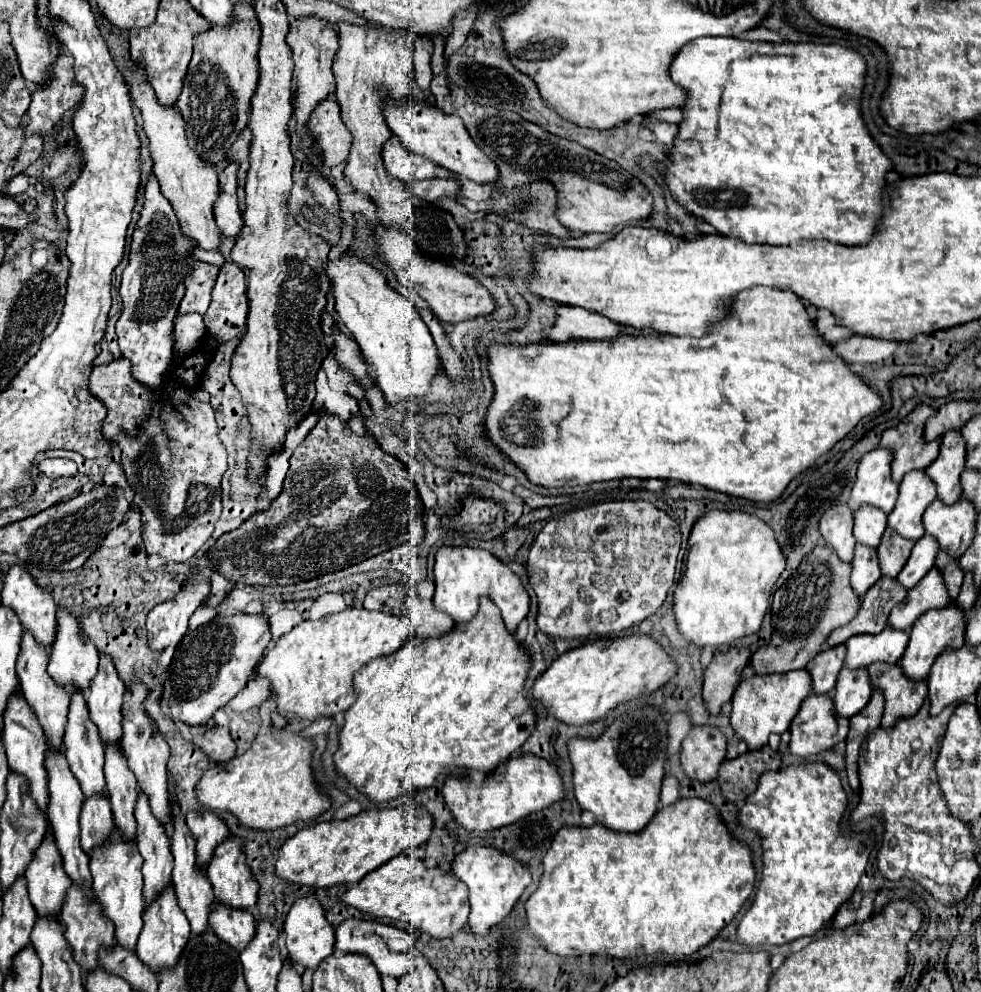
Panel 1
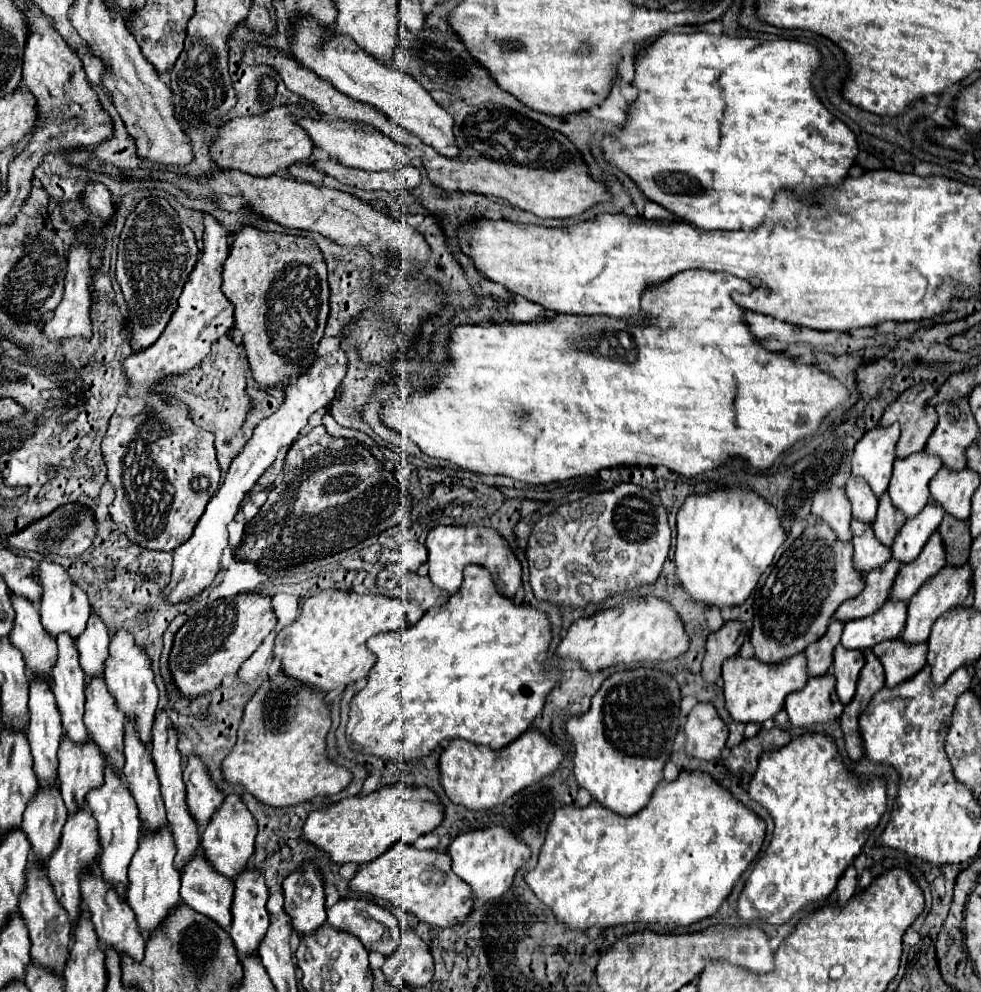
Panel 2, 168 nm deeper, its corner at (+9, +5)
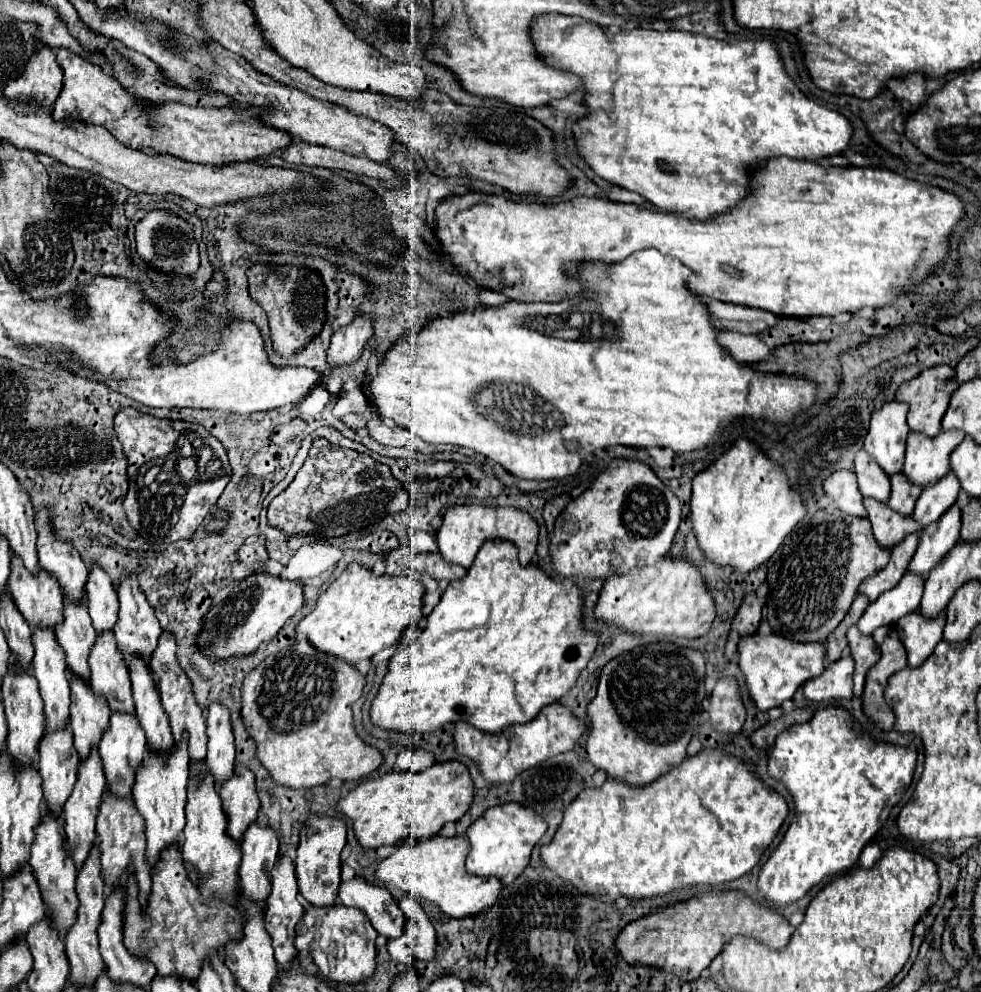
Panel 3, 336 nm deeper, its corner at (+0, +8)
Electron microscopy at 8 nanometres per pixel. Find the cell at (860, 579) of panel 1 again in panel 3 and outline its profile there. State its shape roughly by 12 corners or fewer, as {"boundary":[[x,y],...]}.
{"boundary":[[863,500],[873,536],[893,548],[917,524],[889,512],[887,504]]}

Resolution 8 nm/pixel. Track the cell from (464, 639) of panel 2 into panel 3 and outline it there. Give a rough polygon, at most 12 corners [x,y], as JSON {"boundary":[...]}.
{"boundary":[[485,542],[369,708],[499,734],[597,646],[579,580]]}

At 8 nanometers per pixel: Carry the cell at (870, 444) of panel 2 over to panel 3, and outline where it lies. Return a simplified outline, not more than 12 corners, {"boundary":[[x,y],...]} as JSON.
{"boundary":[[907,408],[873,412],[863,450],[887,476],[901,472]]}

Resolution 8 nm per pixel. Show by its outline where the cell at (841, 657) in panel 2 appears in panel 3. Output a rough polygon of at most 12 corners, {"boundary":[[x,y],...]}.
{"boundary":[[849,628],[847,640],[855,660],[857,696],[861,696],[865,674],[879,660],[873,638]]}

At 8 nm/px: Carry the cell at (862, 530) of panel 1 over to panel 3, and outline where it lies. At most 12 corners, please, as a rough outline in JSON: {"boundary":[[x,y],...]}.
{"boundary":[[865,450],[855,456],[863,498],[889,500],[889,478]]}

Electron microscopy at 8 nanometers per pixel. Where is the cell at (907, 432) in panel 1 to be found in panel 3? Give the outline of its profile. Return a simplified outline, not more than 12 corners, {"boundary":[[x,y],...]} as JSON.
{"boundary":[[937,366],[903,382],[895,400],[909,406],[911,432],[941,432],[955,370]]}

